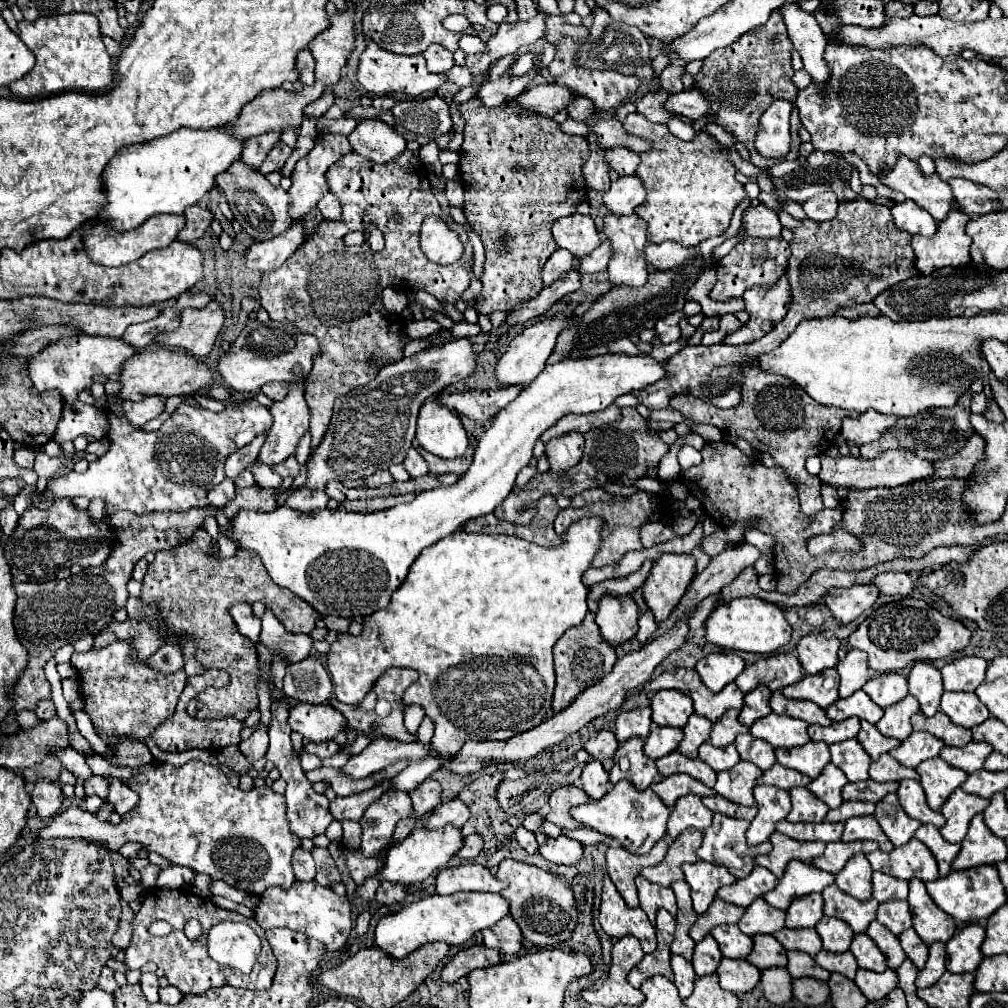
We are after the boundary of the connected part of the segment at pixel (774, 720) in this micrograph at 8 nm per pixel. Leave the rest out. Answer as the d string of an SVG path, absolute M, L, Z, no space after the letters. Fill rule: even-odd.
M773 712L765 718L759 718L751 726L751 734L755 738L769 742L773 748L793 748L793 746L803 746L809 742L805 722L785 714L779 716Z

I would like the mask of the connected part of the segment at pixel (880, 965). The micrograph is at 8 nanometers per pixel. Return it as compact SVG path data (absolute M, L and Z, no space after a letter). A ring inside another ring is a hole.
M857 934L853 938L851 952L857 958L859 968L873 970L873 972L885 972L887 970L885 956L881 954L881 950L877 948L877 944L867 934Z

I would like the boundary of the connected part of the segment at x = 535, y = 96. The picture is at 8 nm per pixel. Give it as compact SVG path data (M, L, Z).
M541 84L525 90L511 104L521 110L531 110L535 114L553 118L557 112L561 112L569 104L571 98L573 98L573 92L569 88L563 88L557 84Z

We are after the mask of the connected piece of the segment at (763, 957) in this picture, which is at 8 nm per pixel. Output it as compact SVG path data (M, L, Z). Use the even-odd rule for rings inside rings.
M755 936L753 950L747 956L747 962L759 970L773 966L787 966L787 950L773 936Z

